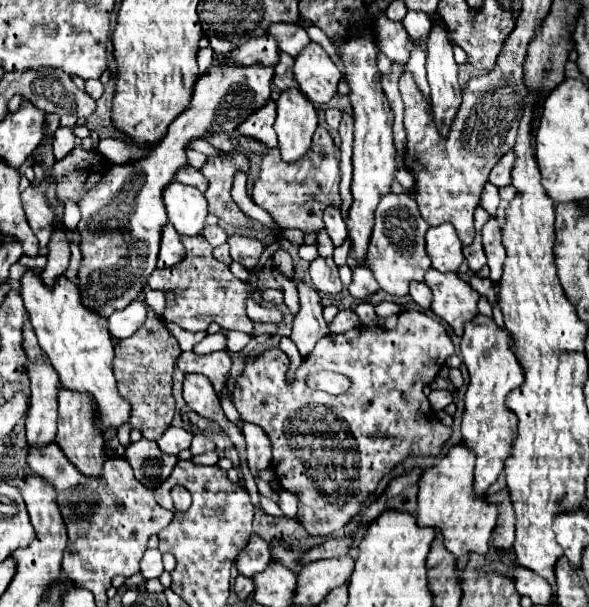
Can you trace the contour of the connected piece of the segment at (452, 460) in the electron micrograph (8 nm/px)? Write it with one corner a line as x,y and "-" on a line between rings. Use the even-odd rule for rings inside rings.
464,443
454,445
446,455
440,457
438,465
424,469
418,487
418,511
416,519
420,525
438,527
444,535
444,545
456,557
466,553
480,553
486,555
492,539
492,531
498,519
498,503
490,503
484,497
476,497
472,493
472,465
476,457
464,449

